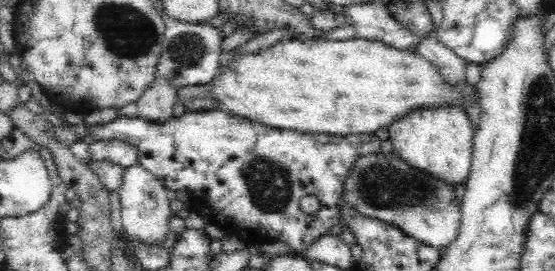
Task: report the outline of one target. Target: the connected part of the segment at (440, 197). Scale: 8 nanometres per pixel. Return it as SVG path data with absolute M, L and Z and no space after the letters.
M369 154L355 162L355 168L345 180L342 198L350 206L400 228L407 236L437 250L445 250L457 238L460 227L460 207L455 183L433 177L399 157Z

